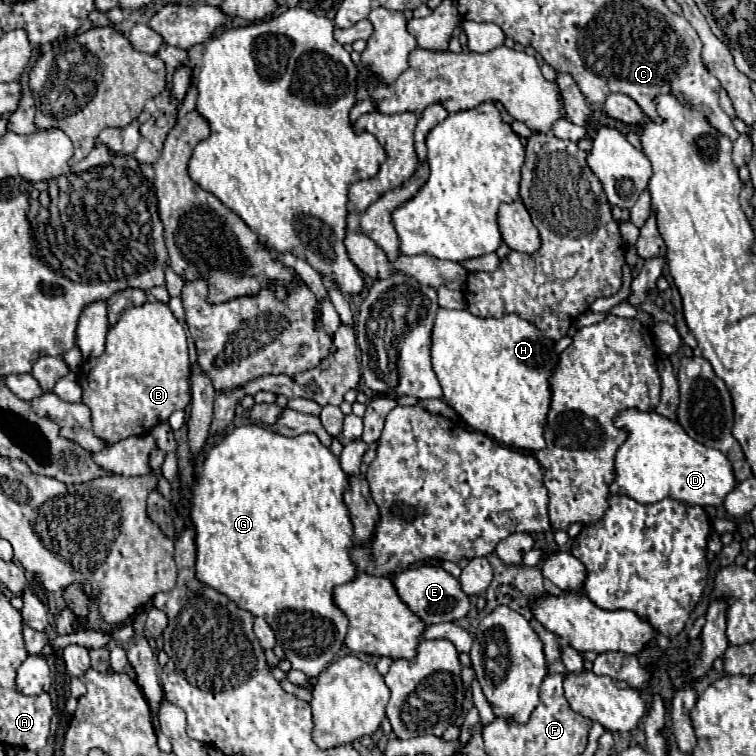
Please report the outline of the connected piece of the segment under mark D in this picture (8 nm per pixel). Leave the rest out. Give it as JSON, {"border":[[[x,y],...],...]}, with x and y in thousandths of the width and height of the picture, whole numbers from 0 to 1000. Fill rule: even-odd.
{"border":[[[828,542],[815,553],[815,563],[831,566],[833,574],[815,601],[815,635],[807,653],[833,656],[847,667],[892,659],[905,667],[952,669],[974,646],[966,608],[952,595],[915,582],[897,558],[873,553],[868,545]]]}

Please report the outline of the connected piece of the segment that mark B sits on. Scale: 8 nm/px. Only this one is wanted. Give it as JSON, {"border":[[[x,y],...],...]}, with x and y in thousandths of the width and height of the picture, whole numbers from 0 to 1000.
{"border":[[[193,399],[183,407],[169,407],[153,431],[143,437],[138,468],[106,484],[103,505],[108,511],[108,534],[119,540],[122,569],[132,582],[148,590],[164,579],[196,574],[206,561],[222,558],[230,542],[243,542],[251,534],[251,479],[241,429],[214,399]]]}

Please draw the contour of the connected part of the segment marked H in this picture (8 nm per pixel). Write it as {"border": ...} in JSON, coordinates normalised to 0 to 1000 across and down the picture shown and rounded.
{"border":[[[582,407],[571,439],[571,481],[590,532],[616,556],[616,561],[667,590],[712,598],[722,590],[720,561],[730,524],[725,500],[741,476],[733,458],[733,450],[720,444],[706,429],[685,415],[669,415],[664,421],[632,421],[619,410]]]}

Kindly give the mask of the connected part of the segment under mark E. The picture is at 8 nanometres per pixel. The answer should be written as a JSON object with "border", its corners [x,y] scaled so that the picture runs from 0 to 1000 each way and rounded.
{"border":[[[556,749],[534,754],[529,762],[521,765],[521,775],[529,791],[542,802],[542,807],[553,812],[563,825],[601,823],[606,817],[614,817],[622,804],[622,794],[611,783],[608,770],[598,759],[593,759],[585,749]]]}

